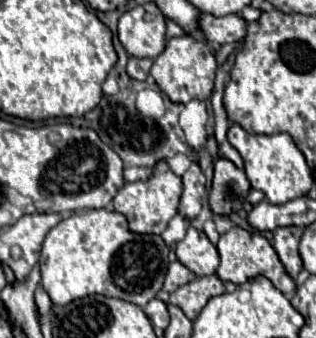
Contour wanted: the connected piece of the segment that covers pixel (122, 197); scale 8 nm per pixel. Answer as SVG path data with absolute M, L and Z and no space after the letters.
M162 160L162 162L156 164L156 172L148 180L148 184L144 184L144 182L124 184L120 188L120 192L114 196L112 202L114 202L114 210L126 216L130 232L136 232L136 234L162 234L164 228L168 226L168 222L178 212L180 196L182 196L182 180Z

